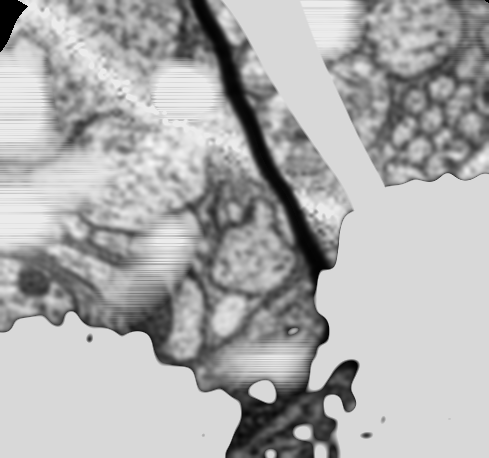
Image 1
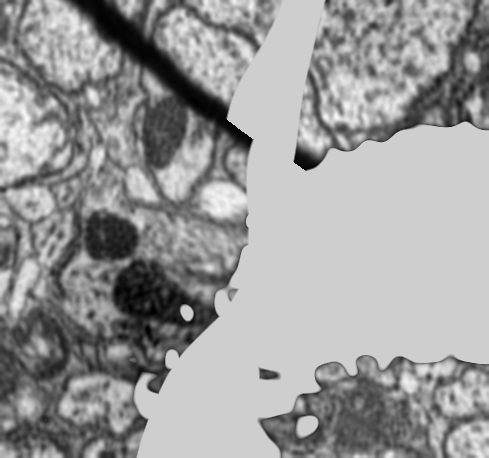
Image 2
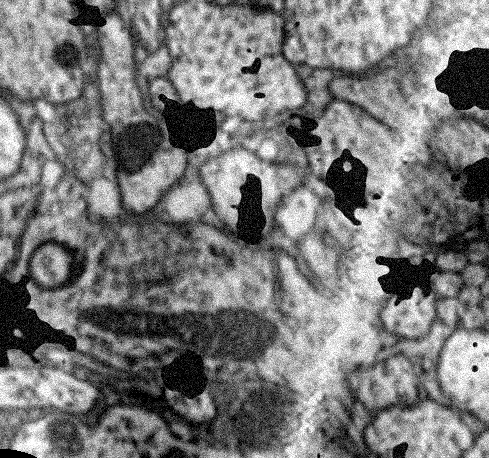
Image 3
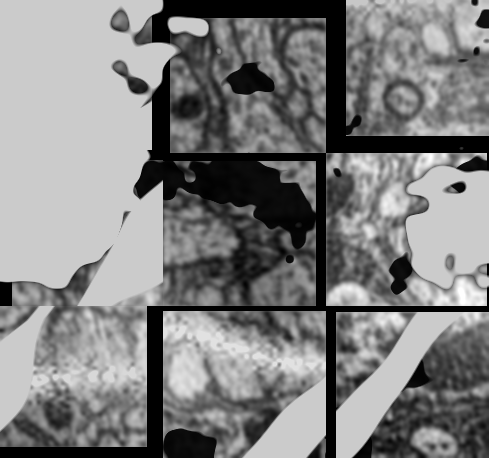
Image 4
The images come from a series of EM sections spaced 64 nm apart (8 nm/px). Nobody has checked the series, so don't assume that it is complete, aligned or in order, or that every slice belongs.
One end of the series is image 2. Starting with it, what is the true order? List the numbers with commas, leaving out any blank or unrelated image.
2, 1, 3, 4

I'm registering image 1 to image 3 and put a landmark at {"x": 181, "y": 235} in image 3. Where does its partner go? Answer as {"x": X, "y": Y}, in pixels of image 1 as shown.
{"x": 245, "y": 335}

